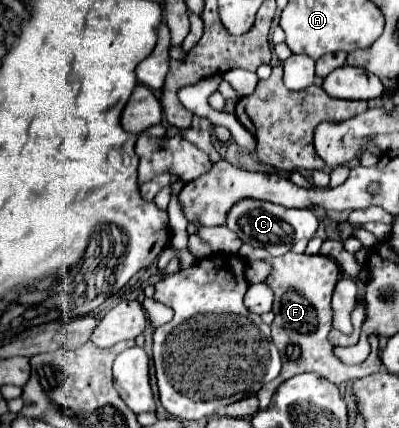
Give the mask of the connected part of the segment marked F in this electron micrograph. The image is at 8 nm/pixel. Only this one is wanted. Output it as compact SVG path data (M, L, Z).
M287 252L281 258L273 258L269 260L269 264L273 266L269 278L265 280L273 292L275 292L275 302L273 302L273 314L275 320L271 324L271 338L281 354L283 360L283 370L281 374L265 384L259 392L259 410L265 410L271 402L271 396L275 394L277 386L285 380L289 380L295 374L301 372L315 372L323 378L327 378L333 384L343 384L349 380L359 380L367 374L379 372L383 370L381 358L379 358L379 342L377 336L369 336L371 348L373 352L369 354L369 358L359 364L359 366L345 366L341 360L337 360L333 356L333 344L327 340L327 334L331 330L331 322L333 322L333 310L331 310L331 294L333 288L339 280L339 266L331 256L323 256L323 254L315 254L315 256L307 256L307 254L295 254L295 252Z

